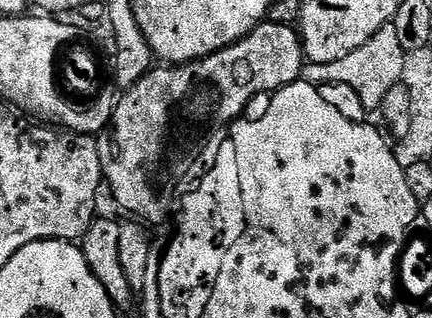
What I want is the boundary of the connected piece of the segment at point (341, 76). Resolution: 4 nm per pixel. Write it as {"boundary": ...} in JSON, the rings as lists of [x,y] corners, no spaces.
{"boundary":[[[386,24],[360,49],[354,50],[340,61],[323,64],[305,62],[302,67],[301,80],[317,87],[325,87],[324,85],[334,83],[346,85],[356,93],[364,108],[377,112],[392,87],[399,83],[403,71],[404,73],[406,71],[402,58],[404,58],[404,52],[400,39],[396,35],[396,29],[393,24]]]}

